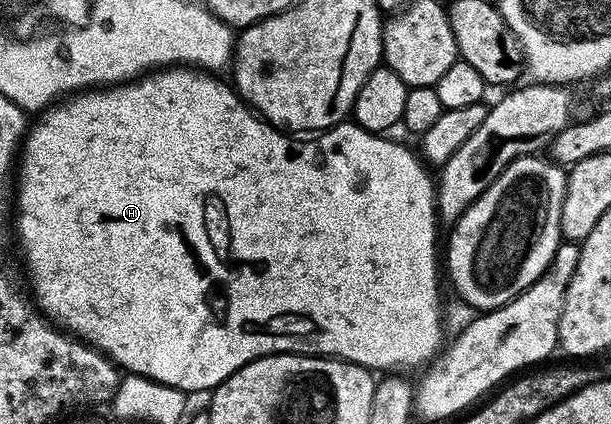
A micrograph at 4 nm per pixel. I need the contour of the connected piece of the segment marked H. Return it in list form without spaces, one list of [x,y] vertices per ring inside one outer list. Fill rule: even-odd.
[[[171,67],[171,68],[168,68],[168,69],[160,69],[160,70],[157,70],[157,71],[154,71],[154,72],[151,72],[151,73],[150,73],[150,74],[149,74],[149,75],[147,75],[147,76],[145,76],[145,77],[143,77],[143,78],[141,78],[141,79],[139,79],[139,80],[136,80],[136,81],[132,81],[132,82],[129,82],[129,83],[127,83],[127,84],[125,84],[125,85],[116,85],[116,86],[113,86],[113,87],[110,87],[110,88],[107,88],[107,89],[106,89],[106,90],[105,90],[105,91],[87,91],[87,92],[85,92],[85,93],[80,93],[80,94],[77,94],[77,95],[74,95],[74,96],[71,96],[71,97],[70,97],[70,98],[69,98],[69,100],[67,100],[67,101],[66,101],[66,102],[65,102],[65,103],[59,103],[59,104],[56,104],[56,105],[52,105],[52,106],[50,106],[50,108],[49,108],[49,109],[47,109],[47,110],[45,110],[45,112],[43,112],[43,113],[42,113],[42,114],[41,114],[41,116],[39,116],[39,117],[38,117],[38,118],[37,118],[37,120],[35,120],[35,121],[38,121],[38,120],[39,120],[39,121],[38,121],[38,122],[36,122],[36,123],[35,123],[35,125],[34,125],[34,122],[33,122],[33,125],[32,125],[32,128],[31,128],[31,129],[30,129],[30,130],[29,130],[29,132],[27,132],[27,134],[26,134],[26,140],[25,140],[25,142],[24,142],[24,144],[23,144],[23,146],[22,146],[22,148],[21,148],[21,150],[20,150],[20,164],[19,164],[19,165],[18,165],[18,166],[17,166],[17,169],[16,169],[16,217],[17,217],[17,213],[18,213],[18,241],[19,241],[19,243],[20,243],[20,244],[22,244],[22,253],[23,253],[23,255],[24,255],[24,256],[26,256],[26,273],[27,273],[27,275],[28,275],[28,276],[30,276],[30,285],[31,285],[31,286],[30,286],[30,285],[29,285],[29,288],[30,288],[30,289],[31,289],[31,290],[32,290],[32,297],[33,297],[33,300],[34,300],[34,301],[35,301],[35,302],[36,302],[36,304],[37,304],[37,306],[38,306],[38,308],[39,308],[39,309],[41,309],[41,310],[42,310],[42,315],[43,315],[43,317],[45,317],[45,318],[47,318],[47,319],[49,319],[49,320],[50,320],[50,321],[51,321],[51,322],[53,322],[53,324],[55,324],[55,325],[57,325],[57,326],[58,326],[58,328],[59,328],[59,329],[61,329],[61,330],[63,330],[63,331],[65,331],[65,332],[67,332],[67,333],[69,333],[69,334],[70,334],[70,336],[72,336],[72,337],[76,337],[76,338],[78,338],[78,340],[79,340],[79,341],[85,341],[85,342],[86,342],[86,344],[87,344],[87,345],[89,345],[89,346],[90,346],[90,348],[91,348],[91,349],[97,349],[97,350],[98,350],[98,352],[100,352],[100,353],[103,353],[103,355],[104,355],[104,356],[106,356],[106,357],[109,357],[109,358],[110,358],[110,360],[111,360],[111,361],[113,361],[113,362],[114,362],[114,364],[115,364],[115,365],[117,365],[117,366],[118,366],[118,368],[119,368],[119,370],[122,370],[122,371],[125,371],[125,372],[126,372],[126,373],[127,373],[127,374],[130,374],[130,375],[133,375],[133,376],[136,376],[136,377],[146,377],[146,378],[147,378],[147,379],[149,379],[149,381],[155,381],[155,382],[156,382],[156,383],[160,383],[160,384],[161,384],[161,385],[167,385],[167,386],[168,386],[168,387],[172,387],[172,388],[173,388],[173,389],[179,389],[179,391],[181,391],[181,393],[185,393],[185,394],[187,394],[187,395],[193,395],[193,393],[206,393],[206,392],[207,392],[207,393],[206,393],[206,394],[209,394],[209,393],[210,393],[210,392],[211,392],[211,391],[213,391],[213,390],[216,390],[216,389],[218,389],[218,388],[219,388],[219,387],[221,387],[221,385],[223,385],[223,384],[224,384],[224,383],[225,383],[225,381],[227,381],[227,379],[228,379],[228,378],[230,378],[230,377],[231,377],[231,376],[232,376],[232,375],[236,375],[236,374],[237,374],[237,373],[238,373],[238,372],[240,372],[240,370],[242,370],[242,369],[243,369],[243,368],[244,368],[244,367],[248,367],[248,366],[249,366],[249,365],[250,365],[250,364],[252,364],[252,363],[253,363],[253,361],[259,361],[259,360],[260,360],[260,358],[261,358],[261,357],[277,357],[277,356],[278,356],[278,354],[280,354],[280,353],[297,353],[297,354],[299,354],[299,355],[301,355],[301,356],[303,356],[303,357],[328,357],[328,358],[331,358],[331,359],[333,359],[333,360],[335,360],[335,361],[347,361],[347,362],[348,362],[348,363],[352,363],[352,364],[353,364],[353,365],[359,365],[359,366],[360,366],[360,367],[364,367],[364,368],[365,368],[365,369],[368,369],[368,370],[371,370],[371,371],[373,371],[373,372],[374,372],[374,373],[375,373],[375,374],[378,374],[378,375],[398,375],[398,374],[401,374],[401,373],[402,373],[402,372],[403,372],[403,371],[406,371],[406,370],[402,370],[402,369],[418,369],[418,368],[420,368],[420,369],[419,369],[419,370],[421,370],[421,369],[422,369],[422,368],[423,368],[423,367],[426,367],[426,366],[429,366],[429,365],[430,365],[430,364],[431,364],[431,362],[433,362],[433,361],[434,361],[434,360],[435,360],[435,358],[437,358],[437,357],[438,357],[438,356],[439,356],[439,354],[441,354],[441,353],[442,353],[442,352],[443,352],[443,349],[444,349],[444,341],[443,341],[443,345],[442,345],[442,281],[441,281],[441,279],[440,279],[440,278],[438,278],[438,229],[439,229],[439,230],[440,230],[440,222],[439,222],[439,220],[438,220],[438,191],[437,191],[437,188],[436,188],[436,181],[435,181],[435,178],[433,178],[433,179],[432,179],[432,178],[430,178],[430,173],[431,173],[431,170],[430,170],[430,169],[429,169],[429,168],[427,168],[427,166],[426,166],[426,165],[425,165],[425,164],[424,164],[424,161],[423,161],[423,158],[422,158],[422,157],[421,157],[421,156],[419,156],[419,154],[418,154],[418,153],[417,153],[417,152],[415,152],[415,150],[414,150],[414,153],[415,153],[415,154],[414,154],[414,153],[413,153],[413,151],[412,151],[412,150],[410,150],[410,149],[409,149],[409,147],[408,147],[408,146],[406,146],[406,145],[397,145],[397,143],[396,143],[396,142],[394,142],[394,141],[389,141],[389,139],[390,139],[390,137],[389,137],[389,136],[386,136],[386,135],[379,135],[379,134],[377,134],[377,133],[369,133],[369,131],[367,131],[367,130],[364,130],[364,129],[362,129],[362,128],[361,128],[361,126],[359,126],[359,125],[358,125],[358,124],[357,124],[357,123],[343,123],[343,124],[340,124],[340,125],[338,125],[338,126],[336,126],[336,127],[335,127],[335,128],[334,128],[334,129],[331,129],[331,130],[330,130],[330,132],[329,132],[329,133],[323,133],[323,134],[321,134],[321,136],[319,136],[319,137],[318,137],[318,138],[317,138],[317,139],[295,139],[295,138],[294,138],[294,137],[293,137],[293,136],[290,136],[290,135],[287,135],[287,134],[286,134],[286,133],[285,133],[285,132],[283,132],[283,130],[282,130],[282,129],[281,129],[281,128],[278,128],[278,127],[275,127],[275,129],[273,129],[273,127],[272,127],[272,126],[270,126],[270,125],[273,125],[273,124],[270,124],[270,123],[267,123],[267,122],[266,122],[266,121],[265,121],[265,120],[263,120],[263,118],[262,118],[262,117],[261,117],[261,116],[259,116],[259,114],[258,114],[258,113],[257,113],[257,112],[255,112],[255,110],[254,110],[254,109],[253,109],[253,108],[251,108],[251,106],[249,106],[249,105],[247,105],[247,104],[246,104],[246,102],[245,102],[245,101],[243,101],[243,100],[242,100],[242,98],[241,98],[241,97],[239,97],[239,96],[238,96],[238,94],[237,94],[237,92],[236,92],[236,89],[235,89],[235,86],[234,86],[234,85],[233,85],[233,84],[230,84],[230,83],[227,83],[227,85],[225,85],[225,83],[224,83],[224,82],[222,82],[222,81],[221,81],[221,80],[222,80],[222,79],[223,79],[223,78],[222,78],[222,77],[221,77],[221,76],[218,76],[218,75],[215,75],[215,74],[213,74],[213,73],[208,73],[208,72],[205,72],[205,71],[203,71],[203,70],[201,70],[201,69],[196,69],[196,68],[193,68],[193,67]]]

